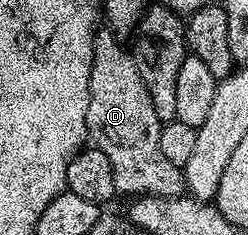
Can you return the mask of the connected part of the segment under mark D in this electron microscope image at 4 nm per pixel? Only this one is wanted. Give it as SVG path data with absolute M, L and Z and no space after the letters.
M103 27L96 32L93 47L93 67L89 75L89 111L87 112L87 136L94 148L105 151L109 164L113 167L113 183L116 194L128 193L128 198L136 197L177 197L184 192L185 178L178 165L169 163L161 152L161 131L164 122L160 121L157 111L153 111L153 99L145 95L145 79L137 71L134 52L127 49L109 28Z

